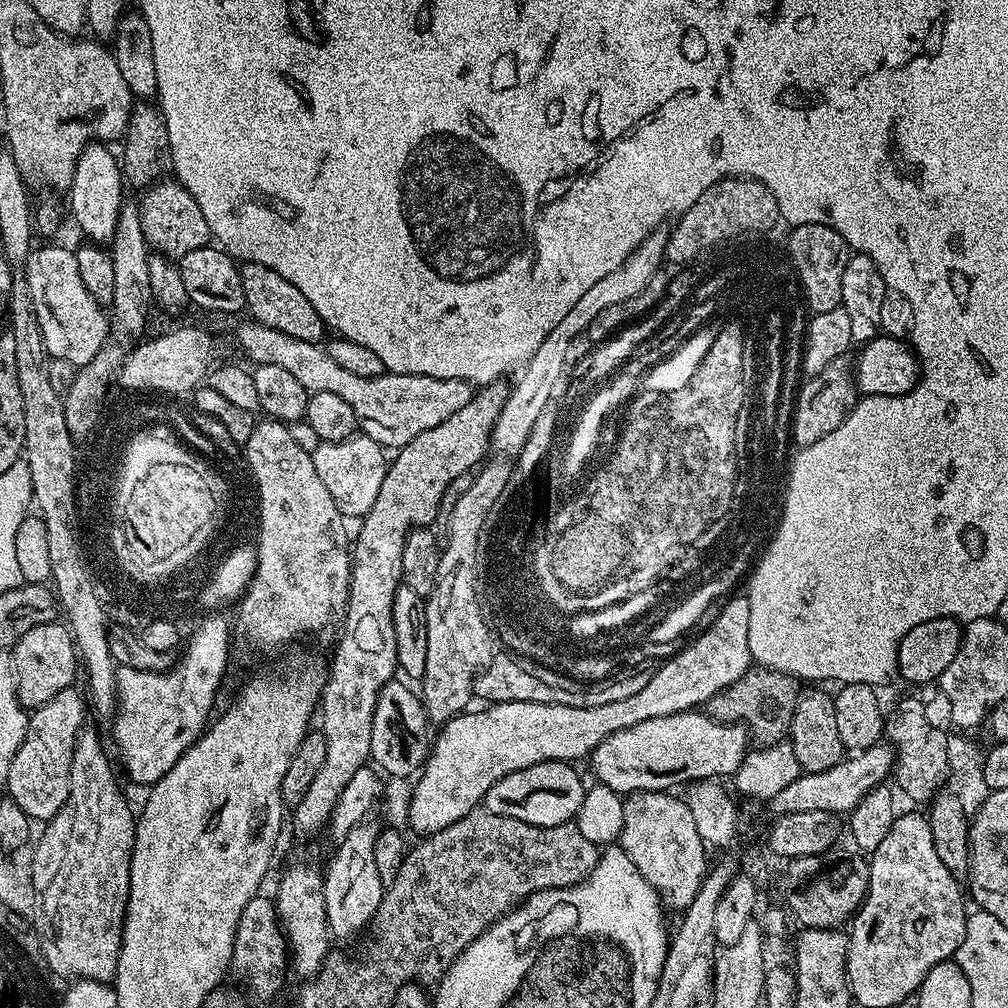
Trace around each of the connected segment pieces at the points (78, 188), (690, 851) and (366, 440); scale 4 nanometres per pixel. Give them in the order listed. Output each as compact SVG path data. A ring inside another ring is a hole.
M93 142L84 145L82 154L76 163L72 186L68 189L67 199L72 199L72 216L76 224L85 232L91 243L107 245L116 233L120 207L126 202L123 190L126 181L122 175L122 164L104 142Z
M633 792L624 800L624 821L618 837L630 862L638 866L642 878L656 888L665 909L683 910L694 902L700 884L710 867L704 851L706 845L699 837L694 817L687 803L676 794L663 792Z
M357 434L342 442L320 442L311 449L314 470L318 470L318 478L334 498L334 506L346 518L362 518L374 506L374 498L378 498L378 490L382 486L382 478L386 478L386 470L390 463L385 449L369 436Z

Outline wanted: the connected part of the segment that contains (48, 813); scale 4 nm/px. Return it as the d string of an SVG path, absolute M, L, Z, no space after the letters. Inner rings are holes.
M73 686L54 694L50 702L35 709L28 718L28 733L24 736L18 754L8 775L7 795L27 814L29 821L47 822L62 810L70 790L70 758L81 728L85 727L86 696Z

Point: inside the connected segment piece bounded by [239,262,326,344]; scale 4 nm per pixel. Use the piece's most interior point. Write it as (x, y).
(268, 299)

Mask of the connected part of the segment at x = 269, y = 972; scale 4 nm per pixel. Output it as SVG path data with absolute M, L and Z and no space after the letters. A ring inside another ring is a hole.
M257 894L246 902L238 918L236 937L232 947L231 967L238 975L244 976L244 984L256 996L268 1000L284 982L284 968L290 964L290 949L276 914L275 903L264 894Z

